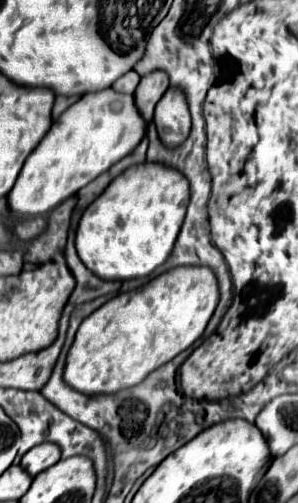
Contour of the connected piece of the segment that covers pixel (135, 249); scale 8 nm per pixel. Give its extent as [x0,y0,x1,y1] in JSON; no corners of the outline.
[76,163,190,281]

